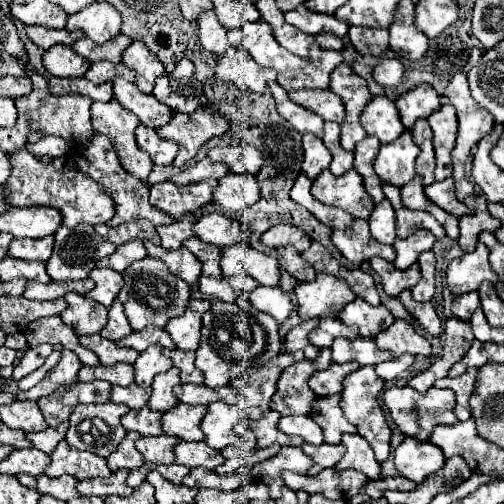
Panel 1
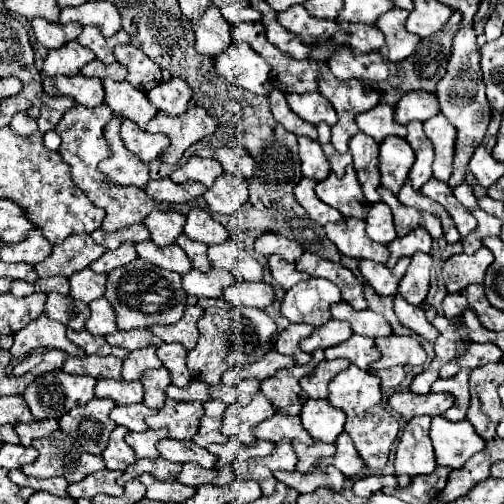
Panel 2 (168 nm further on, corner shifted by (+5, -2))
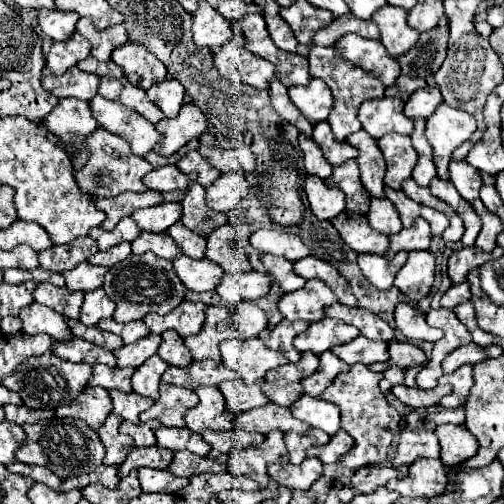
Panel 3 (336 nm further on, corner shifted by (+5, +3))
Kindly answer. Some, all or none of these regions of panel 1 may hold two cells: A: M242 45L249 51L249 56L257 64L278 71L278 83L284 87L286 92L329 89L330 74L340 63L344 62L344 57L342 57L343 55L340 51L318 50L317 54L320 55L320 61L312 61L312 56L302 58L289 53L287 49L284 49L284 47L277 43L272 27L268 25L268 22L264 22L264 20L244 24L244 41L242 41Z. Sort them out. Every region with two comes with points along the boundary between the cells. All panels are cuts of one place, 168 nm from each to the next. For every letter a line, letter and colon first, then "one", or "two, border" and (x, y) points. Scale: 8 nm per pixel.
A: one

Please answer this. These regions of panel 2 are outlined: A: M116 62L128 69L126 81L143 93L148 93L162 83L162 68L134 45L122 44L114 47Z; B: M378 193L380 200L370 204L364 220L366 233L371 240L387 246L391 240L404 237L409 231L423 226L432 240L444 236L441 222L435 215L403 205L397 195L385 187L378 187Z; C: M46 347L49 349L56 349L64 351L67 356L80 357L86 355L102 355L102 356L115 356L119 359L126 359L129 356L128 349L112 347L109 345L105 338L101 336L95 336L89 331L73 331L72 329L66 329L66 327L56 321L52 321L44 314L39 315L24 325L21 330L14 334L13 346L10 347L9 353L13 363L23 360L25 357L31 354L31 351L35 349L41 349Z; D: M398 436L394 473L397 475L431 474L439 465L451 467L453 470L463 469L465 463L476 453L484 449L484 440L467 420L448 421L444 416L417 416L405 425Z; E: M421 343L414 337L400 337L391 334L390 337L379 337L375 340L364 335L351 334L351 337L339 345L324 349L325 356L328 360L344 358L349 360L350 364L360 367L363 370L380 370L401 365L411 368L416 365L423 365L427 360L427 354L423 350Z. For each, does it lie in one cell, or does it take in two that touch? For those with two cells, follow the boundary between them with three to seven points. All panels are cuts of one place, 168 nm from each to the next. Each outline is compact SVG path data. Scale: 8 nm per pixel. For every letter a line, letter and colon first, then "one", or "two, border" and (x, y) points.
A: one
B: two, border (380, 200), (389, 208), (394, 231), (397, 236)
C: two, border (67, 329), (65, 331), (66, 336), (86, 353)
D: two, border (432, 418), (429, 423), (429, 435), (437, 466)
E: two, border (374, 340), (373, 342), (379, 357), (369, 366), (370, 369)

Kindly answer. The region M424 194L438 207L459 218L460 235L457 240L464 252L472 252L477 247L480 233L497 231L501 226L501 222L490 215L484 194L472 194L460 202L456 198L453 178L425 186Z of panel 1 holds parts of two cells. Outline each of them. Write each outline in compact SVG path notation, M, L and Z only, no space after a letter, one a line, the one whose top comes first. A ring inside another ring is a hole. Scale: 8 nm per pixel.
M453 178L435 181L435 183L425 186L424 194L428 197L428 200L436 203L438 207L452 216L461 218L473 212L473 209L469 209L465 203L456 198Z
M472 194L472 196L466 197L463 203L469 209L473 209L473 212L459 218L460 235L457 240L464 252L472 252L477 247L480 233L497 231L501 222L490 215L484 194Z

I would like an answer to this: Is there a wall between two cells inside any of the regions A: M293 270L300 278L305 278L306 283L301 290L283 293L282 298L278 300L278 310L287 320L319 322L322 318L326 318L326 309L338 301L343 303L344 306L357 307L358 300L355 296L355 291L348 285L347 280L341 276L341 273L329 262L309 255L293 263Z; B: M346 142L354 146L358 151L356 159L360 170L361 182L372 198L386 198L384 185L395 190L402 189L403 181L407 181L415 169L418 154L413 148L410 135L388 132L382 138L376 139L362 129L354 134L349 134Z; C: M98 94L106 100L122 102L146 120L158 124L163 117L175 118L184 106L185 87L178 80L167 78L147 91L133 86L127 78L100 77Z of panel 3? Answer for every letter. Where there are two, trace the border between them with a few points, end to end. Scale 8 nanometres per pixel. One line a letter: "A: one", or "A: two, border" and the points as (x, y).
A: two, border (306, 281), (311, 278), (319, 279), (338, 300)
B: two, border (377, 139), (376, 143), (385, 161), (384, 184)
C: two, border (146, 91), (146, 95), (165, 116)

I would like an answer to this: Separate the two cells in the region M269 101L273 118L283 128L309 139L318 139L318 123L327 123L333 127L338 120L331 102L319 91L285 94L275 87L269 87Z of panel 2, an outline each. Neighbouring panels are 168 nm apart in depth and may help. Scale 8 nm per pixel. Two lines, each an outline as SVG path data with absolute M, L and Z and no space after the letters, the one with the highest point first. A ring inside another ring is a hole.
M269 87L269 101L271 101L271 111L273 118L283 126L287 131L295 133L295 135L305 135L309 139L318 139L318 131L316 126L311 125L307 121L300 119L299 115L289 108L286 94Z
M319 91L306 94L286 94L289 108L293 110L300 119L317 126L318 123L327 123L331 127L336 125L338 116L328 101Z

